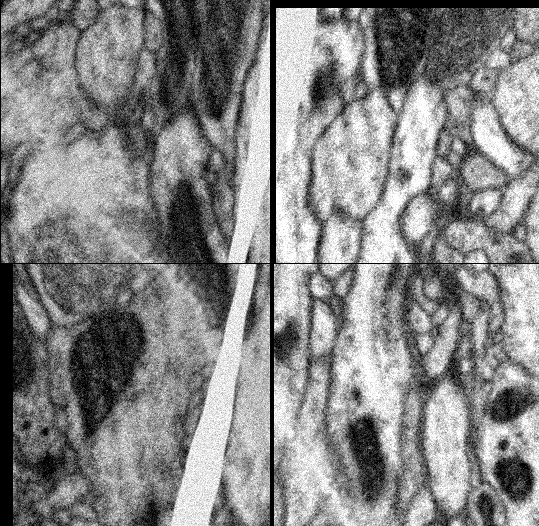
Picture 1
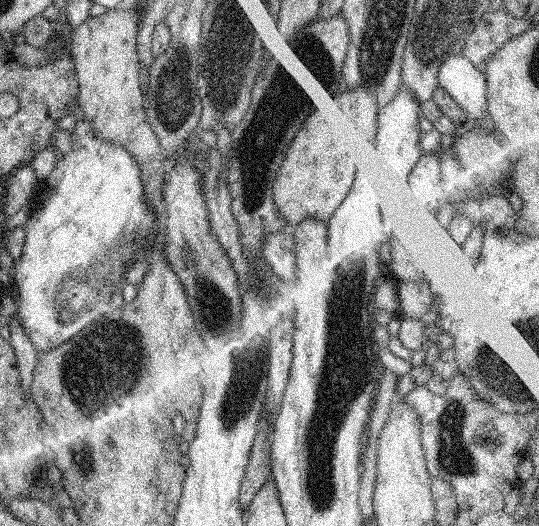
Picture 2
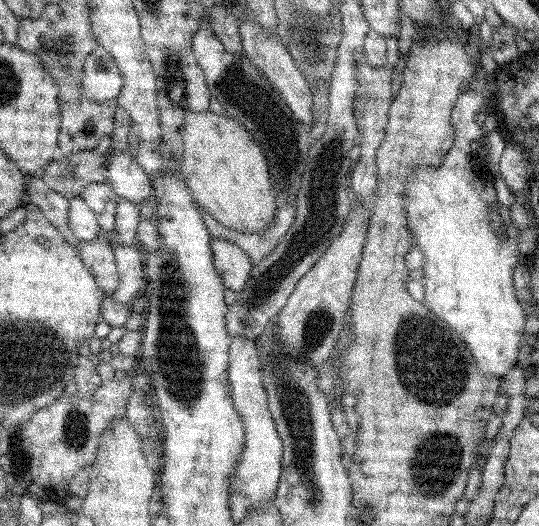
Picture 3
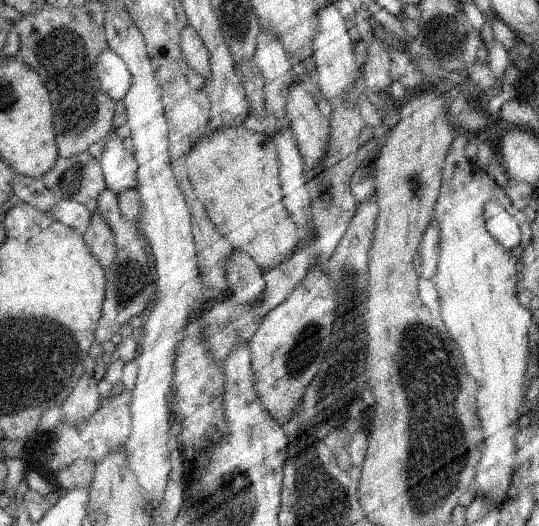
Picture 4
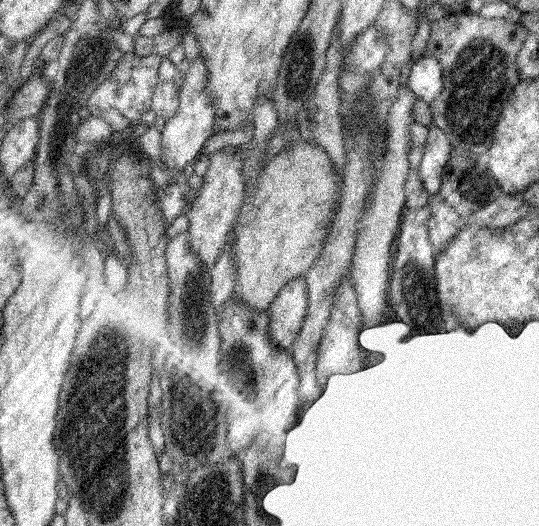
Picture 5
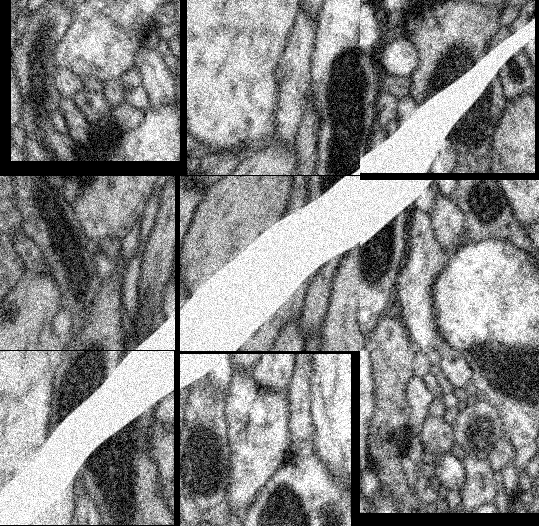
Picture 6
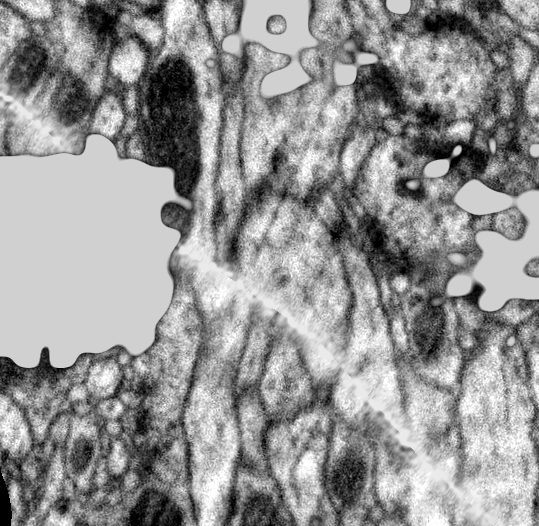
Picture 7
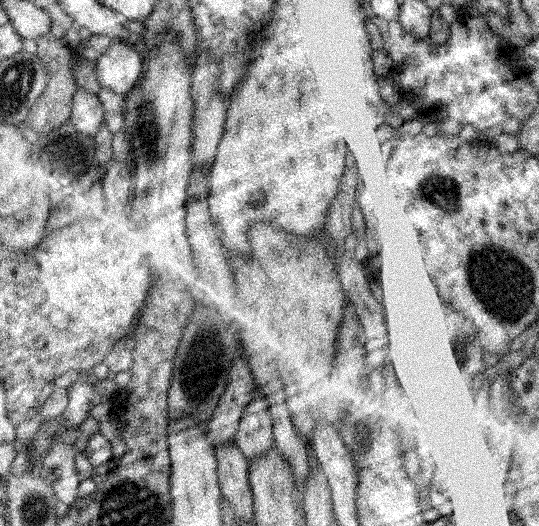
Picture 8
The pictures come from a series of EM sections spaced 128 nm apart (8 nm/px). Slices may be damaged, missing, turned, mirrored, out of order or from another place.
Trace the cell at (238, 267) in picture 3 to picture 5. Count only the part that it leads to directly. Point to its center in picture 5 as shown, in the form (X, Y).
(287, 312)

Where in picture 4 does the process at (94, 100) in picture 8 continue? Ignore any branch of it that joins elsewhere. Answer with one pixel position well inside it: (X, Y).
(119, 166)

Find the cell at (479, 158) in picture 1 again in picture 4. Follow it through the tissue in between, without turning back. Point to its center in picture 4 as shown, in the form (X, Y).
(80, 179)

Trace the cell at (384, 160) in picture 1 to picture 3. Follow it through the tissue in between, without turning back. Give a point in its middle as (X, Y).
(224, 168)

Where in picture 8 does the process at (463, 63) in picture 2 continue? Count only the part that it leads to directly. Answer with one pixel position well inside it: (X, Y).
(118, 69)

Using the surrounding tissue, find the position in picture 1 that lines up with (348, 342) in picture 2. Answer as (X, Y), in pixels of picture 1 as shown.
(388, 338)

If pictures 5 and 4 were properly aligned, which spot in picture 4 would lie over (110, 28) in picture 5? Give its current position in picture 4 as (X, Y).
(436, 22)

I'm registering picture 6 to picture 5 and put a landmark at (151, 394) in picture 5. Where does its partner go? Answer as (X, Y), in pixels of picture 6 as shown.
(169, 416)

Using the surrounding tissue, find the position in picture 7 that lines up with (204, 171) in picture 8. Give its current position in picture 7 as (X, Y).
(235, 159)

